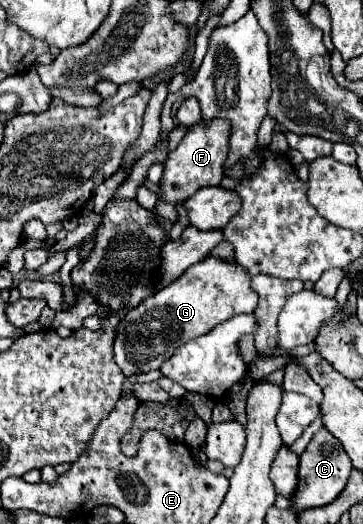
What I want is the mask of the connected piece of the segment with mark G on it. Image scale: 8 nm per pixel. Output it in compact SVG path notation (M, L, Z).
M209 254L123 316L119 322L119 336L115 338L115 362L125 376L155 370L171 358L181 344L207 334L217 324L237 314L253 312L257 302L259 296L255 296L251 288L251 274L243 266Z

